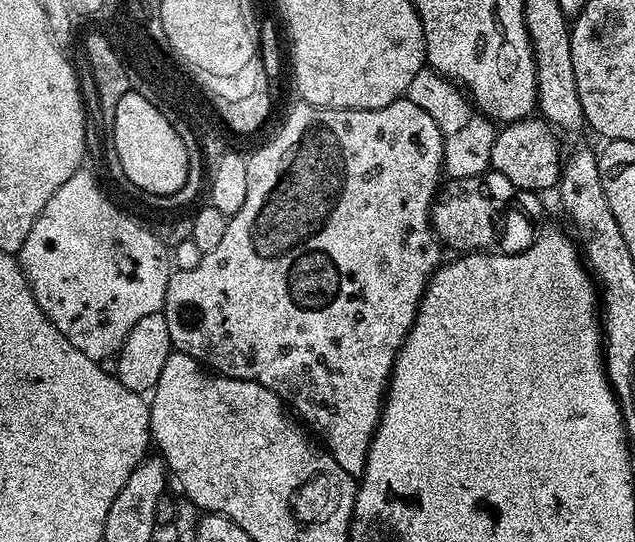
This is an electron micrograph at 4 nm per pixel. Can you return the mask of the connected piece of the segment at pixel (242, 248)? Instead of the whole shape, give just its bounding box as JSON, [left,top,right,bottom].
[162,97,444,477]

